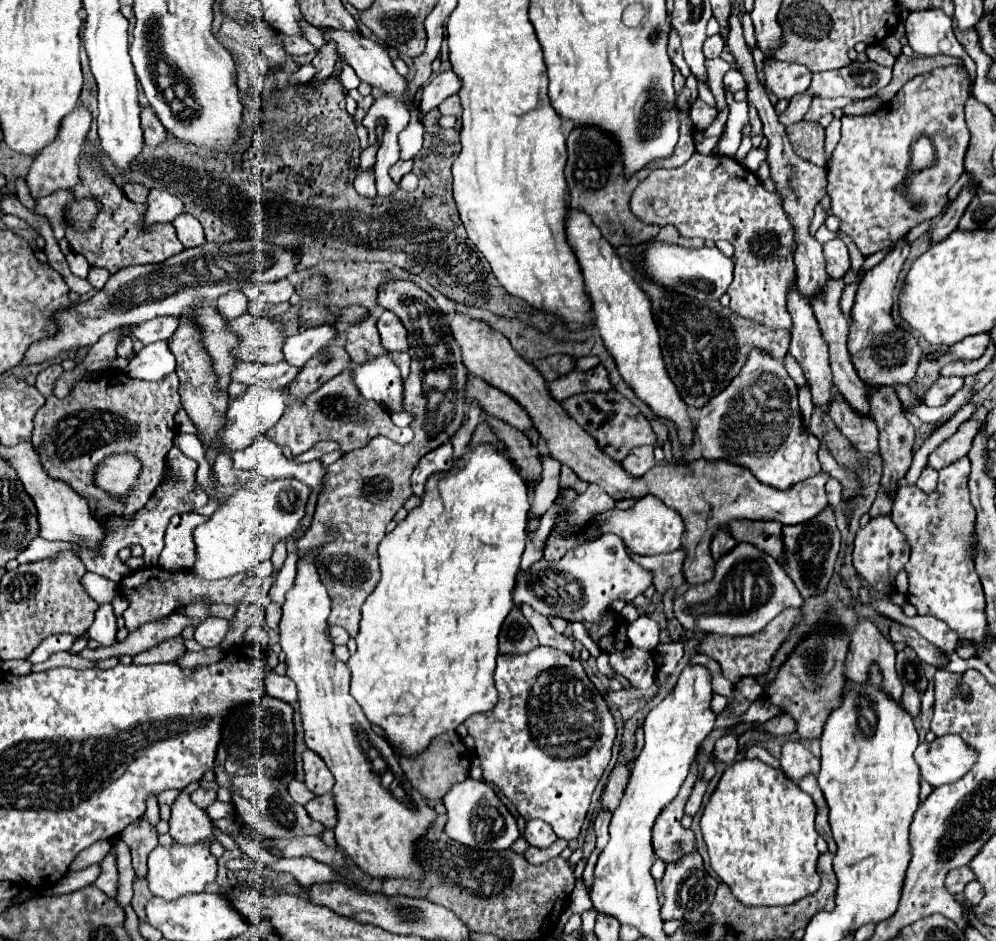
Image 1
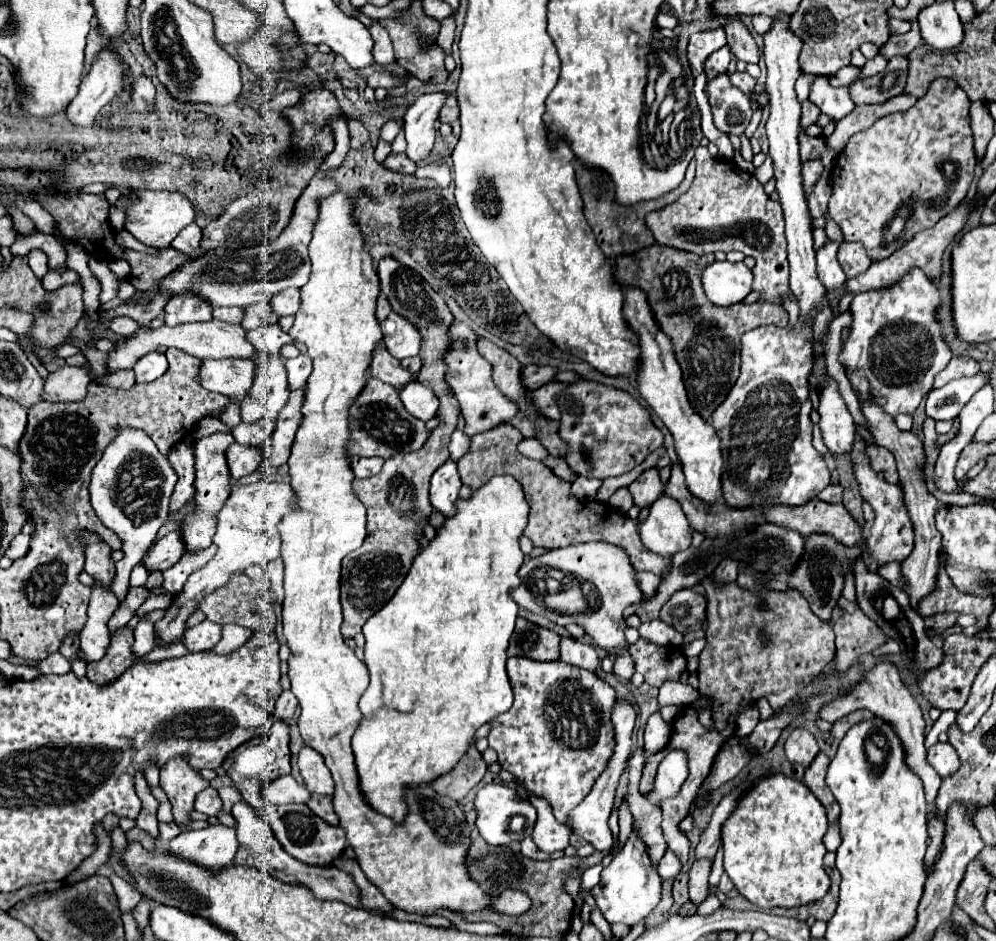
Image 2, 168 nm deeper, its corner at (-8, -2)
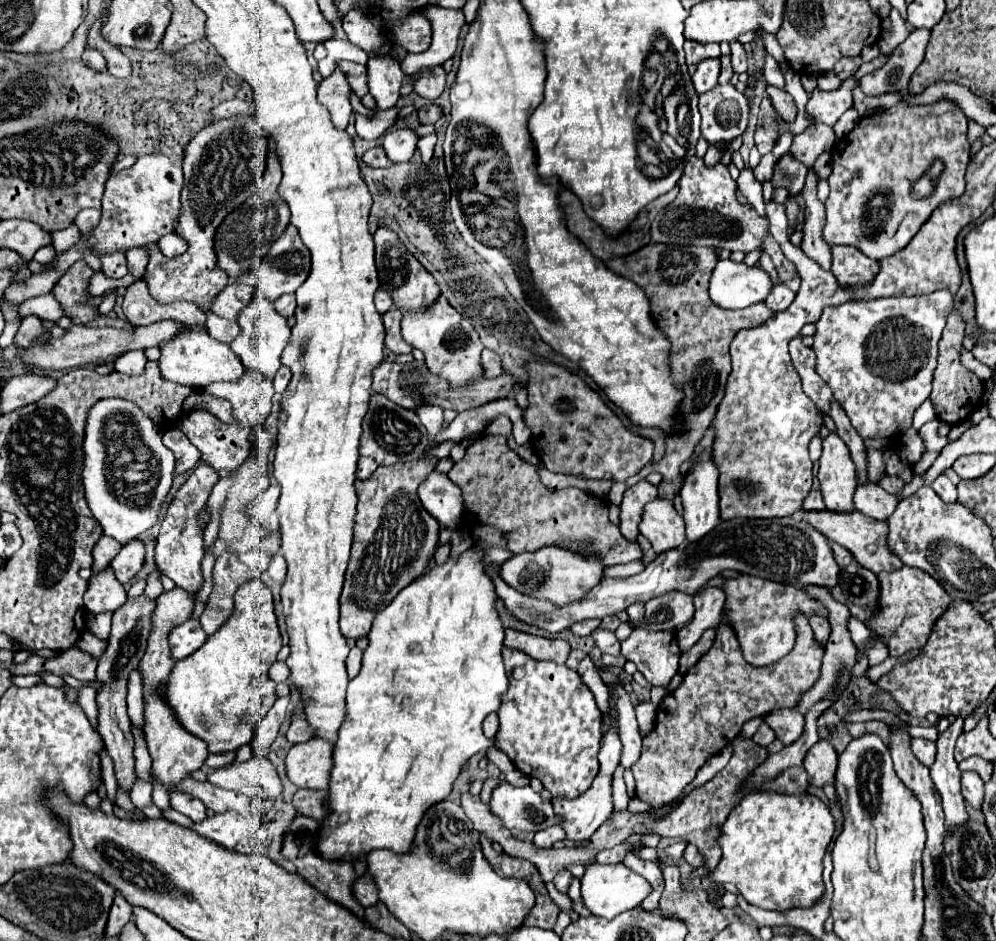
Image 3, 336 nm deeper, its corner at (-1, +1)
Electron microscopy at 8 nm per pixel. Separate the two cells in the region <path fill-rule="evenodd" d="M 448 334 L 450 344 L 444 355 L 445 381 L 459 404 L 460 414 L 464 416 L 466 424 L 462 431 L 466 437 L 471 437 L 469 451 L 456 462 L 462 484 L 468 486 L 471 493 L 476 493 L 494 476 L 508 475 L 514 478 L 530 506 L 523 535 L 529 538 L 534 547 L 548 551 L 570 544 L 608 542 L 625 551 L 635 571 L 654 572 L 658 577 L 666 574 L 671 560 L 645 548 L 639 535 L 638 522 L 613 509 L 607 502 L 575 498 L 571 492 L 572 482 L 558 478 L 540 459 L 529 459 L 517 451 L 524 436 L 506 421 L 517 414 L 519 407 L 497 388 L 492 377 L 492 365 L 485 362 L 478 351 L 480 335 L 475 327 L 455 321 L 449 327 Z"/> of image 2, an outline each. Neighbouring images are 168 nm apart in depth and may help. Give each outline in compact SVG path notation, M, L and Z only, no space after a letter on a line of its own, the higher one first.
M453 321L448 334L450 344L444 355L445 381L459 404L460 414L464 416L466 424L462 431L466 437L473 437L506 423L517 414L519 407L497 388L492 377L492 365L485 362L485 358L478 351L480 335L475 327Z
M506 423L471 437L469 451L456 462L462 484L468 486L471 493L476 493L494 476L508 475L514 478L523 489L524 498L530 506L523 535L529 538L534 547L548 551L570 544L608 542L625 551L635 571L654 572L658 577L667 573L671 560L645 548L639 535L638 522L613 509L607 502L575 498L571 492L572 482L558 478L540 459L529 459L517 451L517 446L523 439L524 436L517 428Z

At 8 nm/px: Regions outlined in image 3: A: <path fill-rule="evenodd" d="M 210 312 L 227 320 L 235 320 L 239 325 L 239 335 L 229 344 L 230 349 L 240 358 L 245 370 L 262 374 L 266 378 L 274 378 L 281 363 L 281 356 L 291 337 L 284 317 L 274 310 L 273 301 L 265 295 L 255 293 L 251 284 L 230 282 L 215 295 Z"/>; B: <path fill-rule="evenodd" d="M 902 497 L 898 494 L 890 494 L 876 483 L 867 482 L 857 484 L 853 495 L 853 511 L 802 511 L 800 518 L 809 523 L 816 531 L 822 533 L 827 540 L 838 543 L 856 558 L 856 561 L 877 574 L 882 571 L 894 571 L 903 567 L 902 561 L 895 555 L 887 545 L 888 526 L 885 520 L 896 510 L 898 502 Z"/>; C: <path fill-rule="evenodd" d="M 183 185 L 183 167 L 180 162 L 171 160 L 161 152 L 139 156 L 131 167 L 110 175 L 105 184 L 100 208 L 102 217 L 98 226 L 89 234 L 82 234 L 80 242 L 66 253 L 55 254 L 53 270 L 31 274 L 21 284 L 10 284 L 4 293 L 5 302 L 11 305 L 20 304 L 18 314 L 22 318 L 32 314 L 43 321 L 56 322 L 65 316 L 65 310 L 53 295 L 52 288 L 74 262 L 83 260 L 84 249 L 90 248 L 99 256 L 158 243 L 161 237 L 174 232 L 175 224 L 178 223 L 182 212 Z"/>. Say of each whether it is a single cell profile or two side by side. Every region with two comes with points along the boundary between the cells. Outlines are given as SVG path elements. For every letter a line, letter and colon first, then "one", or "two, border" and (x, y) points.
A: two, border (255, 293), (239, 312), (235, 320)
B: two, border (855, 509), (870, 516), (884, 521)
C: two, border (51, 291), (32, 296), (20, 304)

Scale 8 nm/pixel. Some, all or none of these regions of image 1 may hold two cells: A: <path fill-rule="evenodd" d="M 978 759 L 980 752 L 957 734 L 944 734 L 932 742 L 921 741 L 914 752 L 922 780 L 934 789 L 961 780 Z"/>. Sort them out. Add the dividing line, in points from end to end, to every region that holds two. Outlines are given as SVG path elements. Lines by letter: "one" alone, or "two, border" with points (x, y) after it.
A: one

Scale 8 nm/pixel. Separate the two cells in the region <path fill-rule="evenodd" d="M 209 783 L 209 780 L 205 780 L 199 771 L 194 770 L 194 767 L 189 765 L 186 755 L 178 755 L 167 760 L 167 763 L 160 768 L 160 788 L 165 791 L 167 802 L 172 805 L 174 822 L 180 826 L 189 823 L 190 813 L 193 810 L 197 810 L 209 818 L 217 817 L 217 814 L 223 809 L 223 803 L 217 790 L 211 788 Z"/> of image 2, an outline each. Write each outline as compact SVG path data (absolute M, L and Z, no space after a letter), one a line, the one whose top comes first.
M186 755L167 760L160 768L160 788L165 791L168 803L172 805L174 822L182 826L190 822L197 794L210 786L199 771L189 765Z
M211 786L205 788L205 790L199 792L197 797L195 797L194 810L205 814L209 818L213 818L213 816L217 817L217 814L223 809L223 803L219 797L215 788L211 788Z

